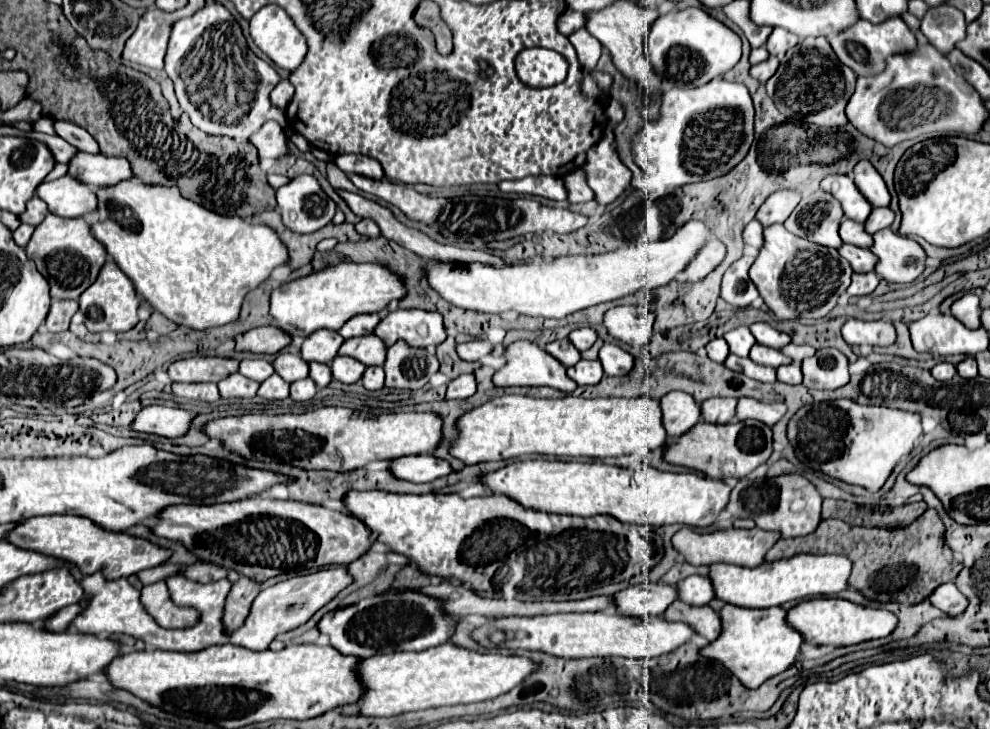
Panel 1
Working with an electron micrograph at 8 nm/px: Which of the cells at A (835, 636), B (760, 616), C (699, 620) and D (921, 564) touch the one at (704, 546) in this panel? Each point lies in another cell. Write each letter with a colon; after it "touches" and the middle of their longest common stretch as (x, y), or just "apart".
A: apart
B: apart
C: apart
D: touches (769, 549)

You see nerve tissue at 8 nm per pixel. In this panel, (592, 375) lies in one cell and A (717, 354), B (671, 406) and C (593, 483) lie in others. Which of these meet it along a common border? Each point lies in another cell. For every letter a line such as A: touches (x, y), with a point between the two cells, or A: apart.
A: apart
B: apart
C: apart

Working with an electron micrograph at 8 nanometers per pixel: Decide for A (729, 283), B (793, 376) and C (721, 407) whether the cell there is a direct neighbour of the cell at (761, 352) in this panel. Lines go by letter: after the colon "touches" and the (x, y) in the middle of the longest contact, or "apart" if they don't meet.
A: apart
B: touches (784, 364)
C: apart

